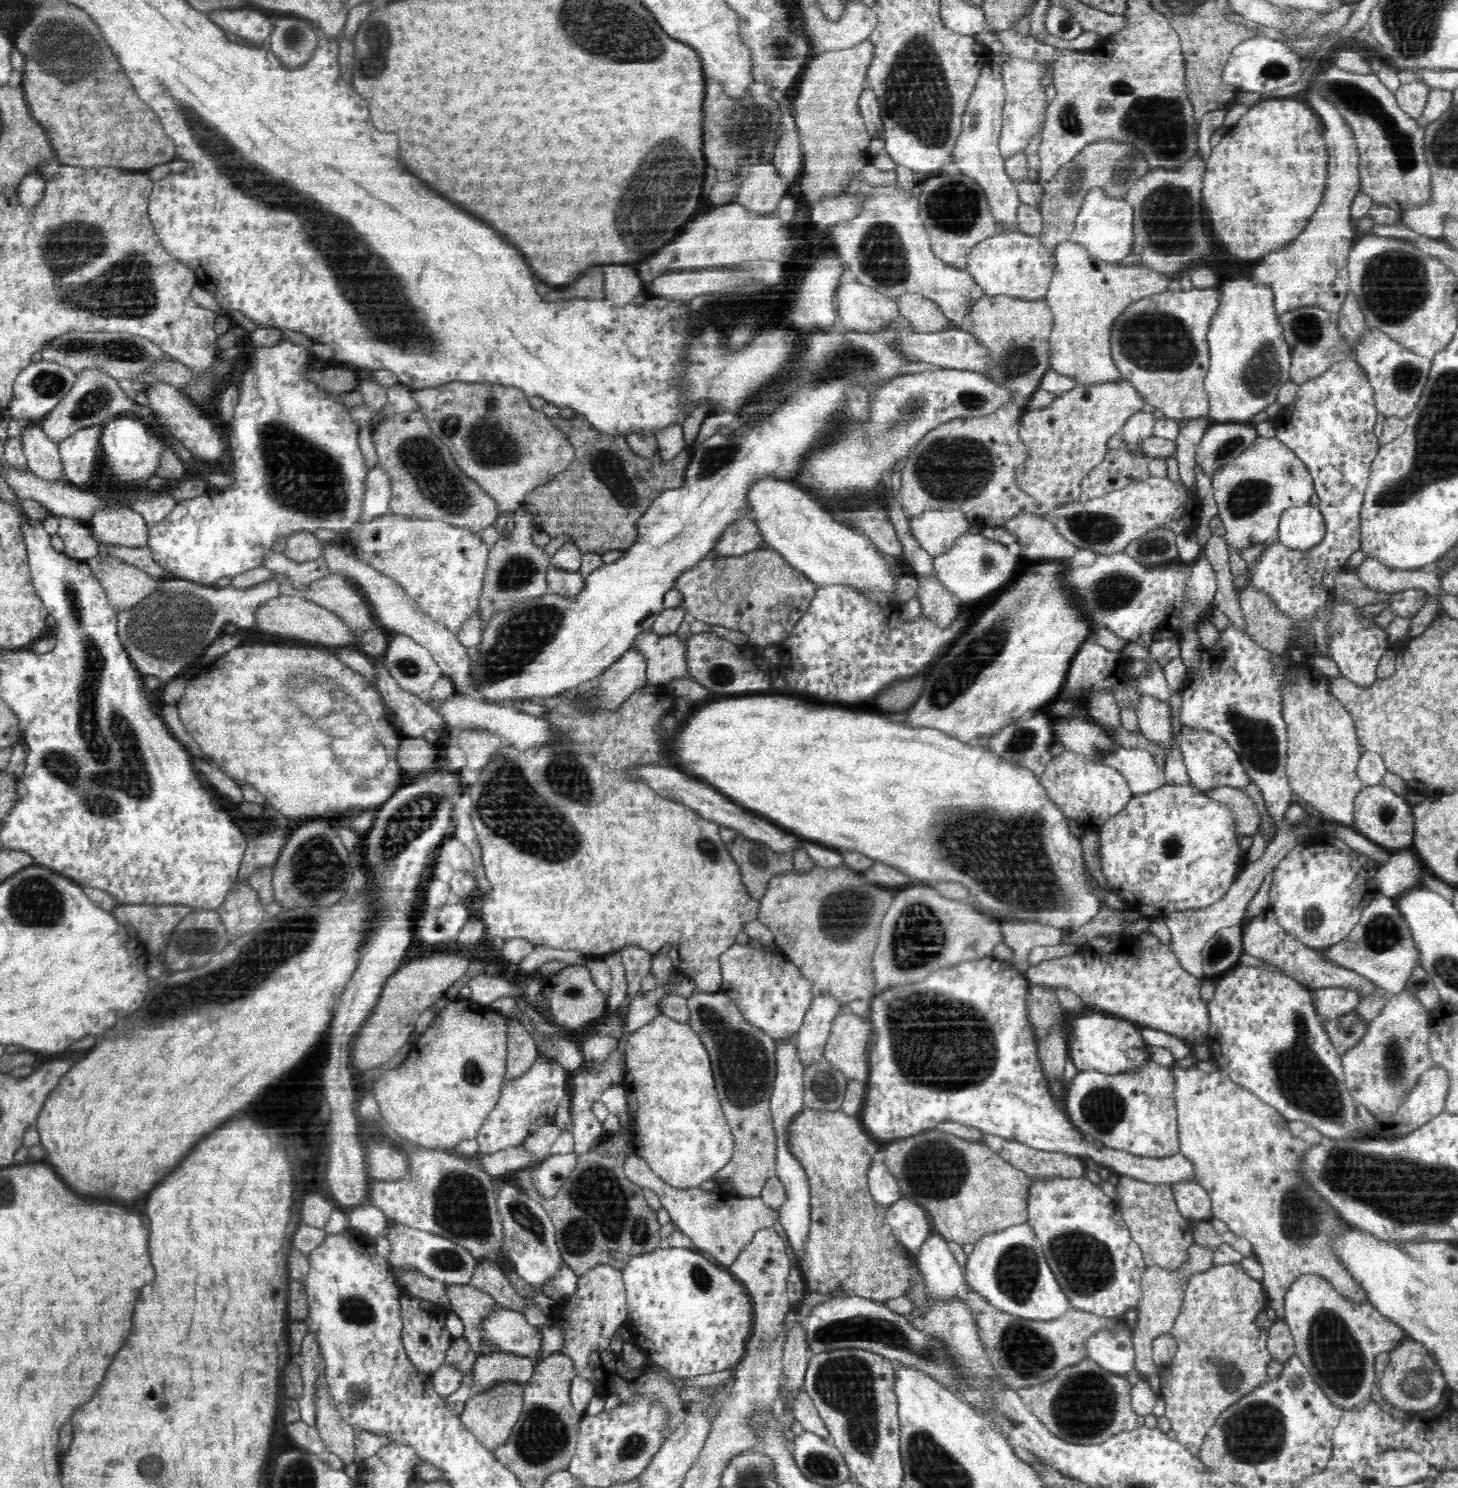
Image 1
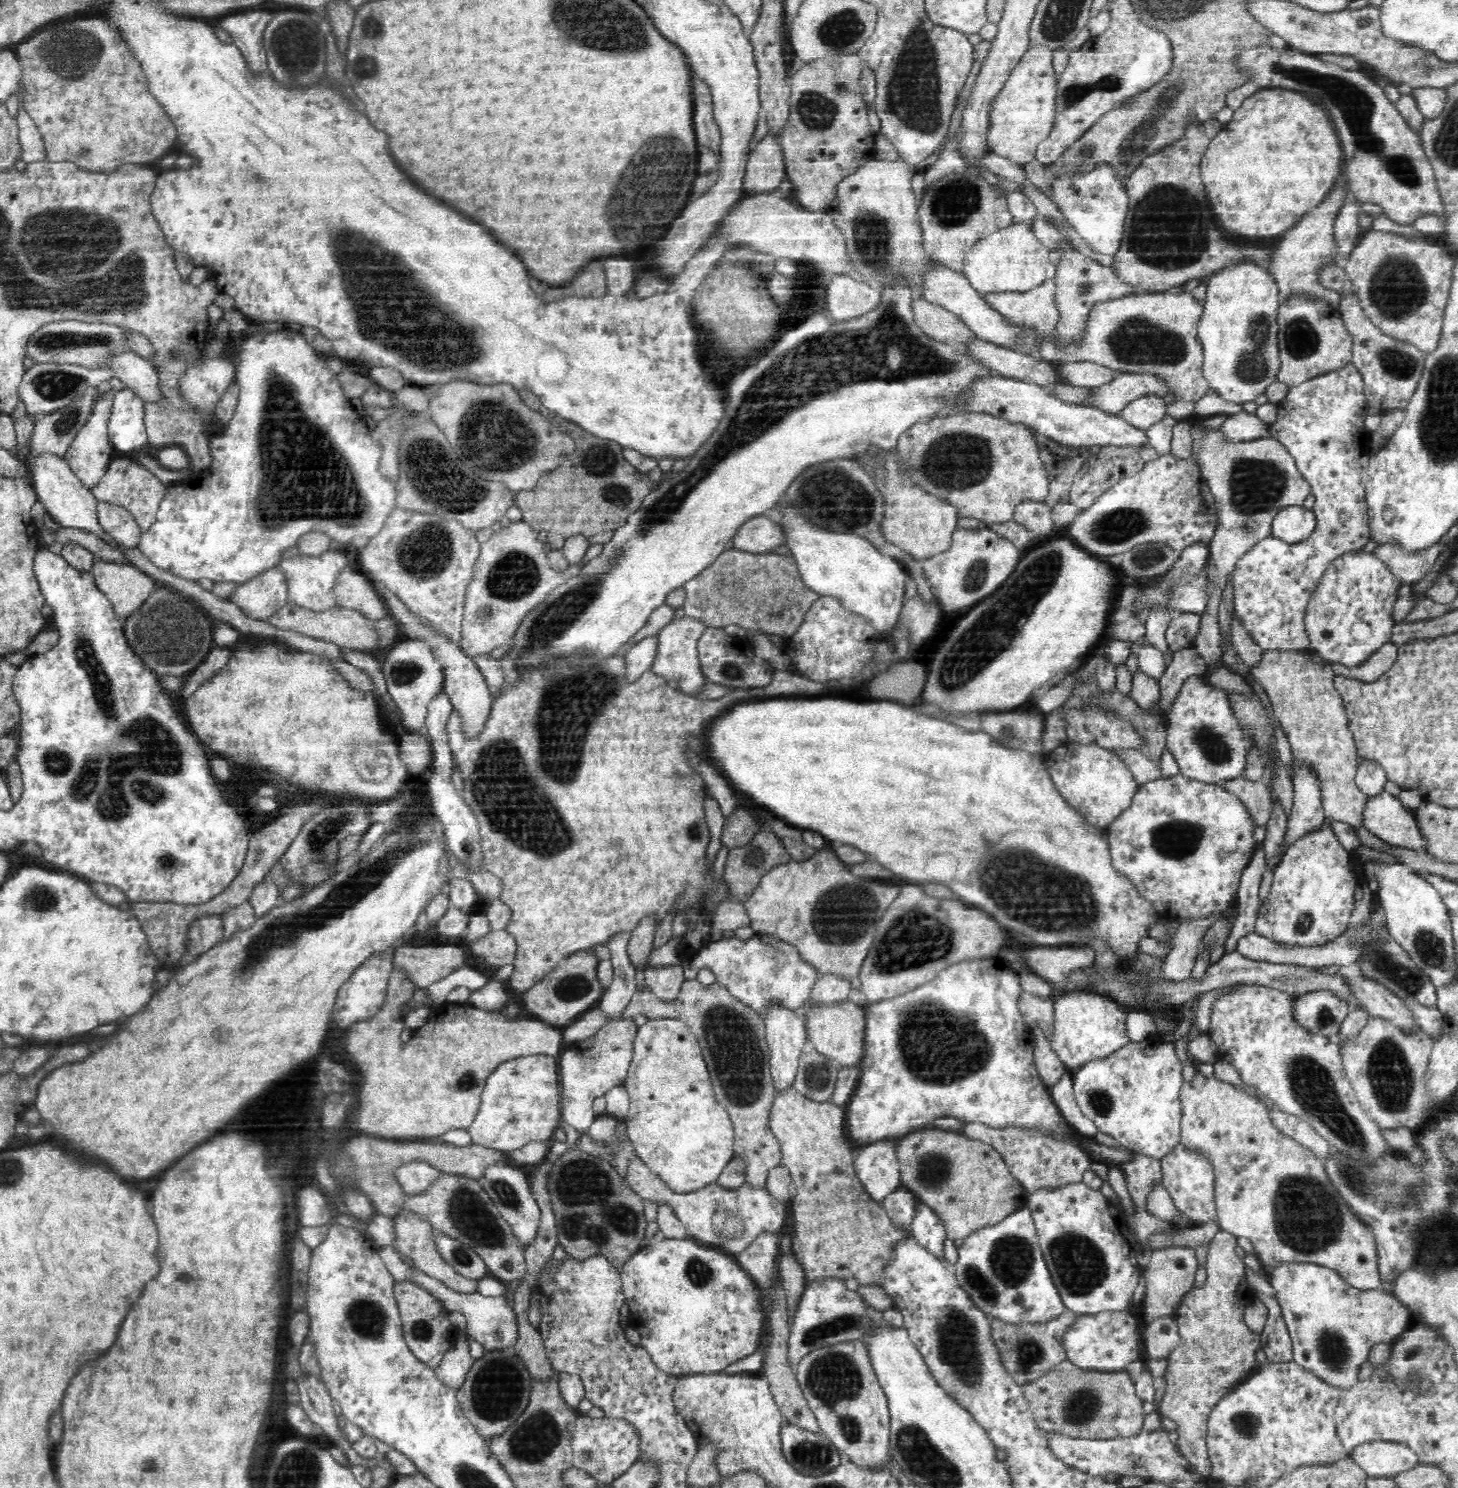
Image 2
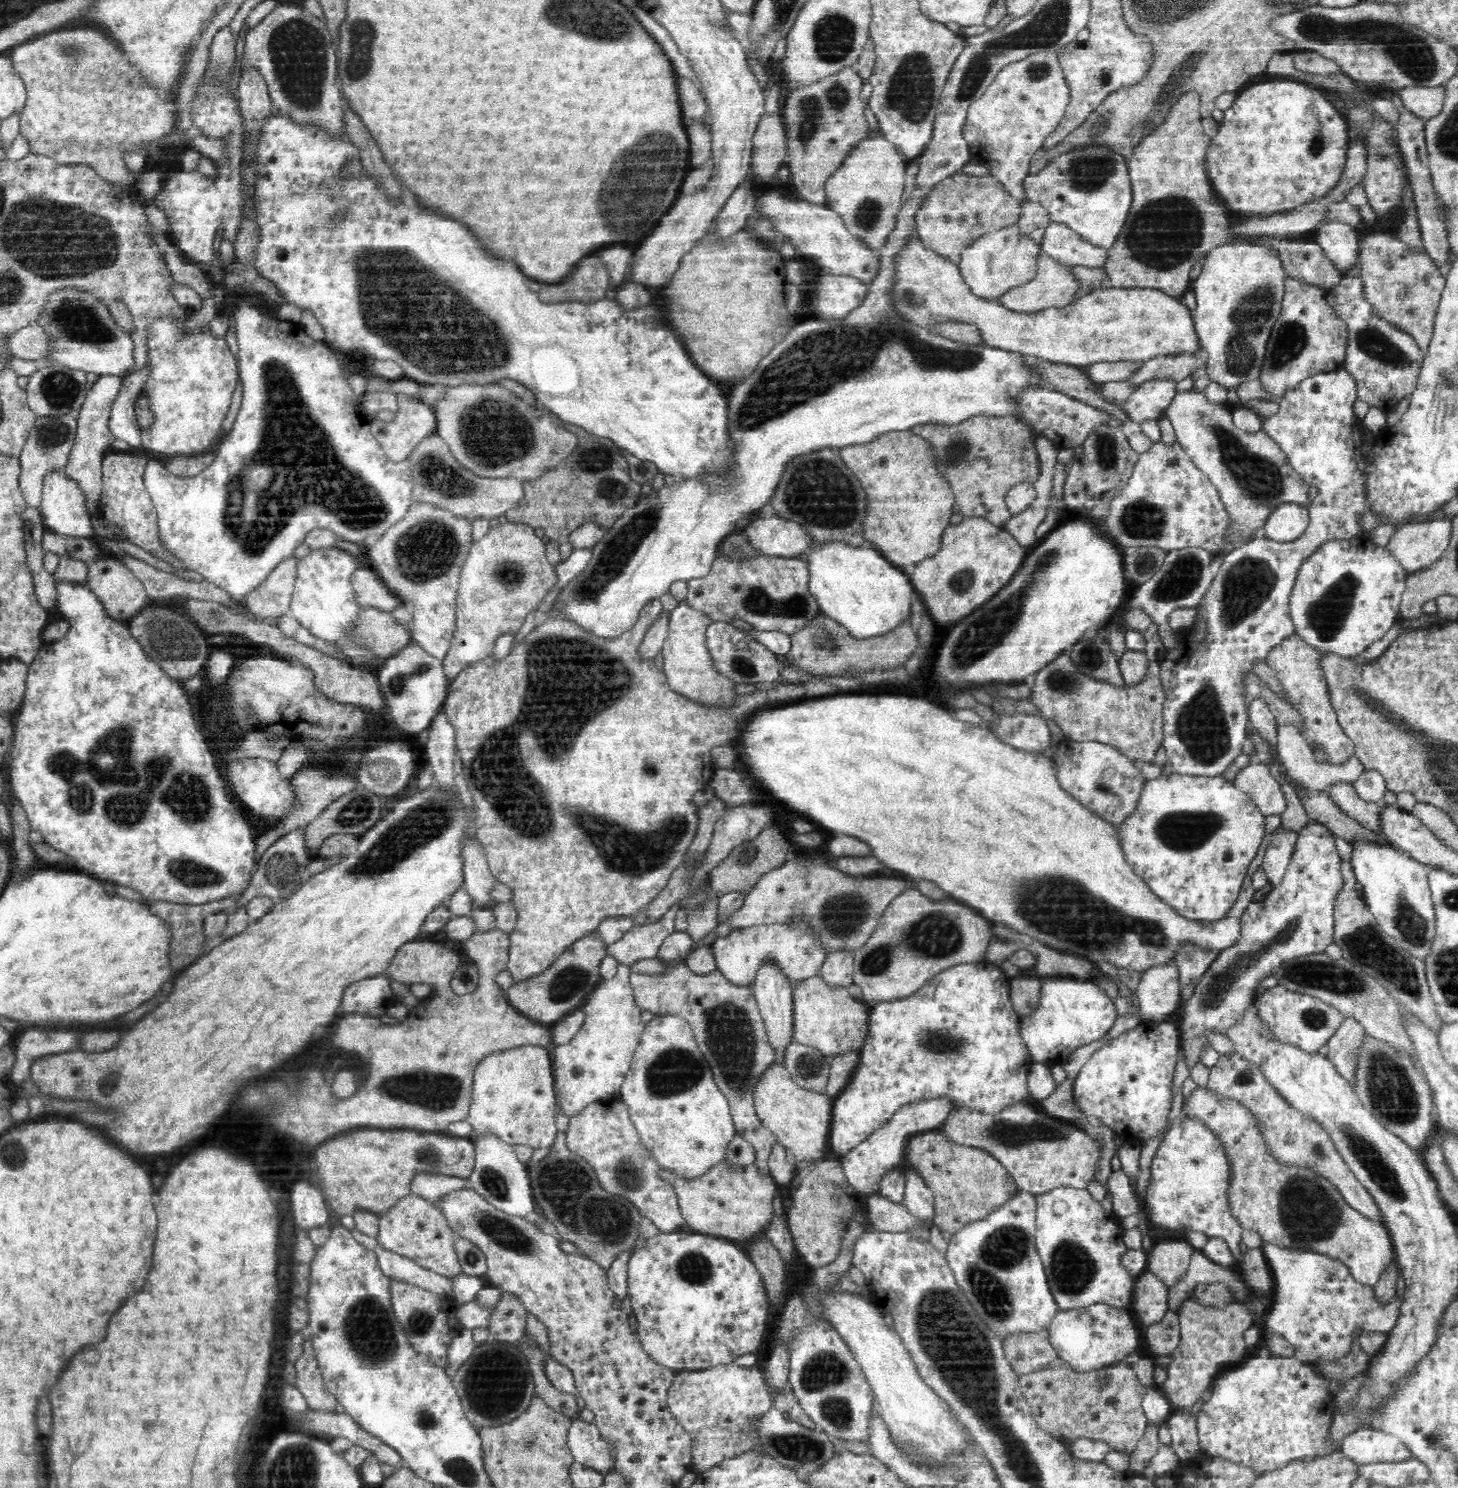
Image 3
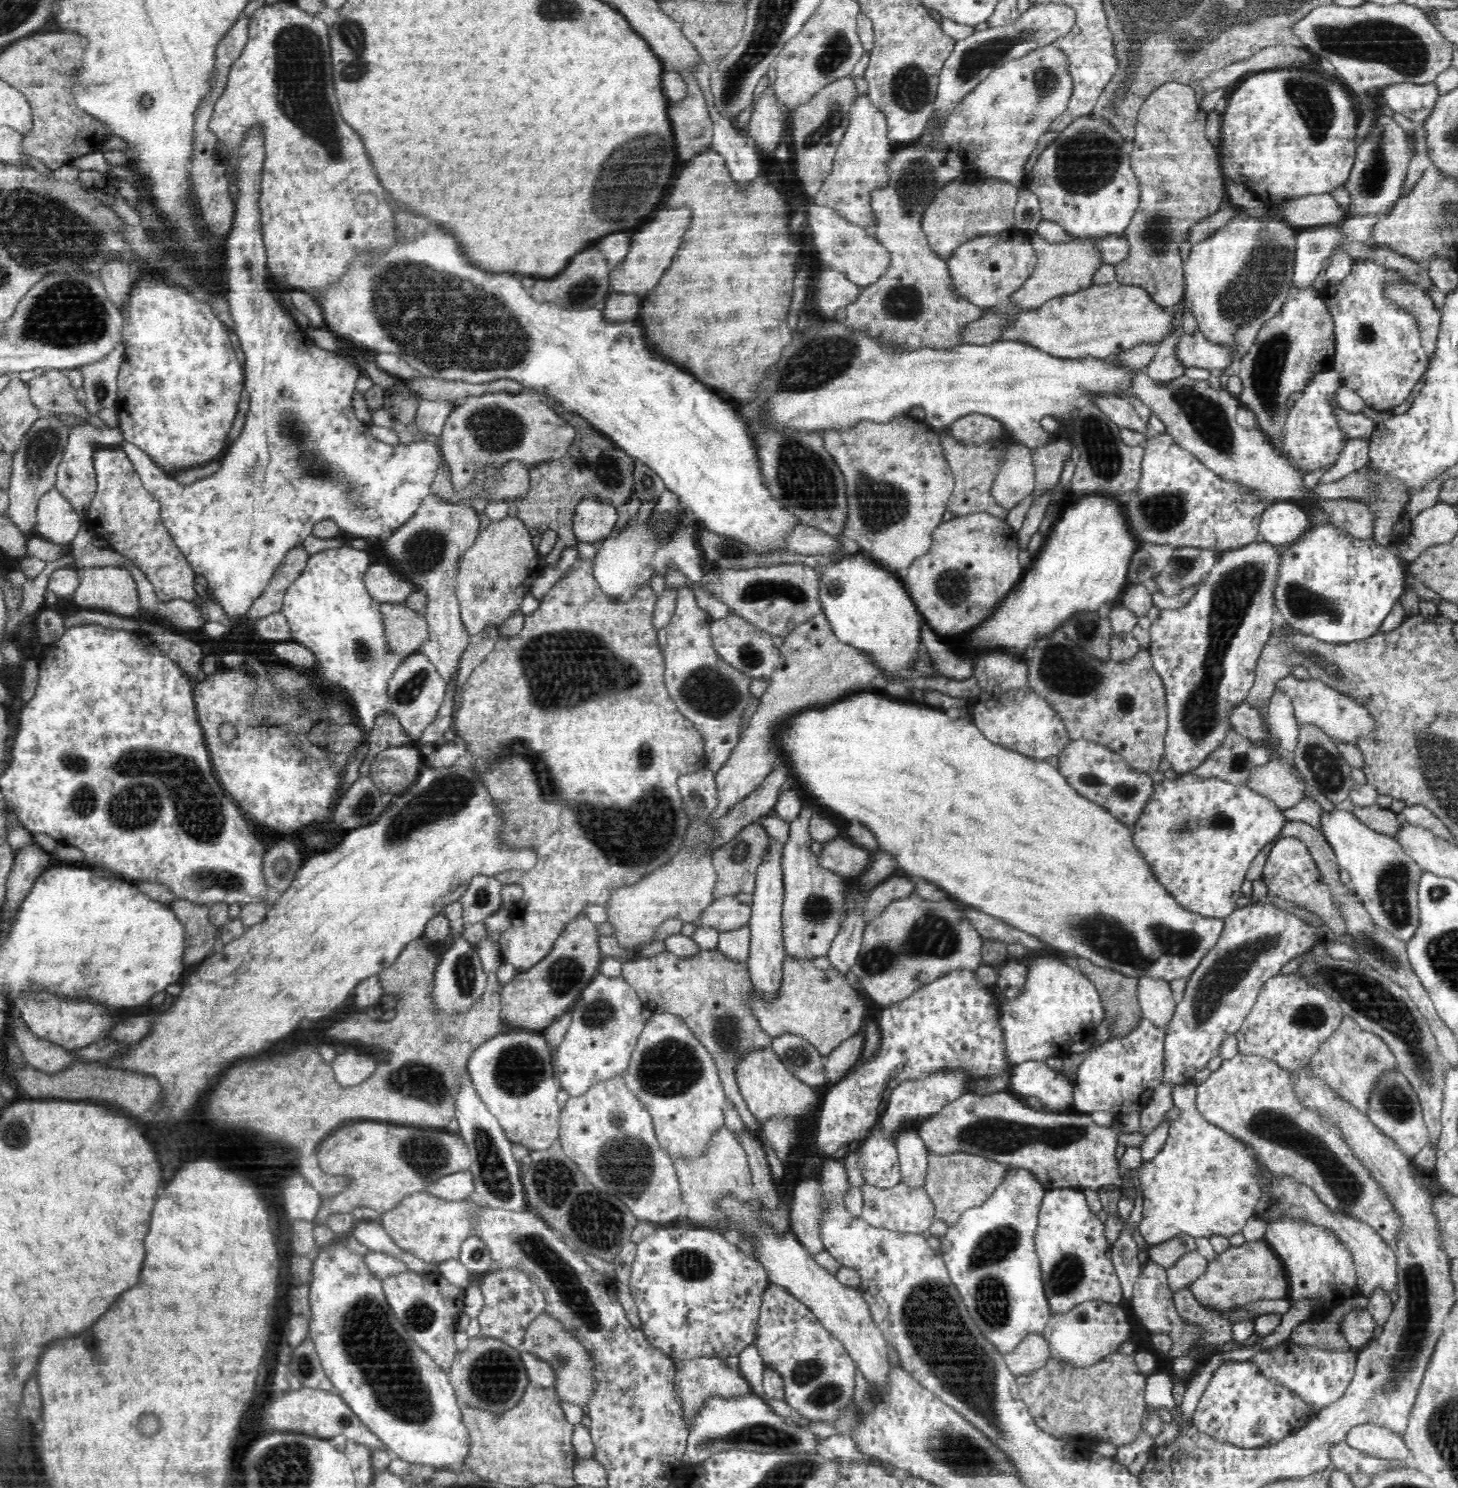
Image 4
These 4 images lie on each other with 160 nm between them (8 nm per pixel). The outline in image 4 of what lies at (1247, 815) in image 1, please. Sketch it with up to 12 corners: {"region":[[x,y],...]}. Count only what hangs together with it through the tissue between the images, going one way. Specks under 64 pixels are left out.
{"region":[[1270,759],[1246,785],[1279,809],[1304,799],[1306,787],[1291,763]]}

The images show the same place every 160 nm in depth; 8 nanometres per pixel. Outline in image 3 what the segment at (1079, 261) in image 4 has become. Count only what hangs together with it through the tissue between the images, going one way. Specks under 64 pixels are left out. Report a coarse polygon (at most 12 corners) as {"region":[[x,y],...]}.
{"region":[[1039,252],[1037,275],[997,300],[1035,313],[1070,304],[1080,288],[1071,266]]}

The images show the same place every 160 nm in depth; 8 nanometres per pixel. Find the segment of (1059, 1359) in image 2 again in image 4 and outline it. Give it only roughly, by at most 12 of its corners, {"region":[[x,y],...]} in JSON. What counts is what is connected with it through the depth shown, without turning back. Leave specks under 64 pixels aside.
{"region":[[1028,1333],[1004,1360],[1014,1376],[1051,1358],[1041,1333]]}

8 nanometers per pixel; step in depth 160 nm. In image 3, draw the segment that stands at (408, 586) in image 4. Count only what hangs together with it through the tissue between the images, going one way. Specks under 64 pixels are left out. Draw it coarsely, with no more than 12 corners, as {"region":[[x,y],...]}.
{"region":[[376,571],[353,572],[352,590],[362,607],[391,613],[400,597]]}

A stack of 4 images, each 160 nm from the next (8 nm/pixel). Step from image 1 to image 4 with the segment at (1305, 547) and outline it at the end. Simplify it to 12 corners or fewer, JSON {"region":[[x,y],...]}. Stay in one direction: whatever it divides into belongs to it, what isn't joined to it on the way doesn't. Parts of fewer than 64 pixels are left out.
{"region":[[1293,501],[1268,504],[1259,534],[1264,542],[1285,545],[1310,526]]}

